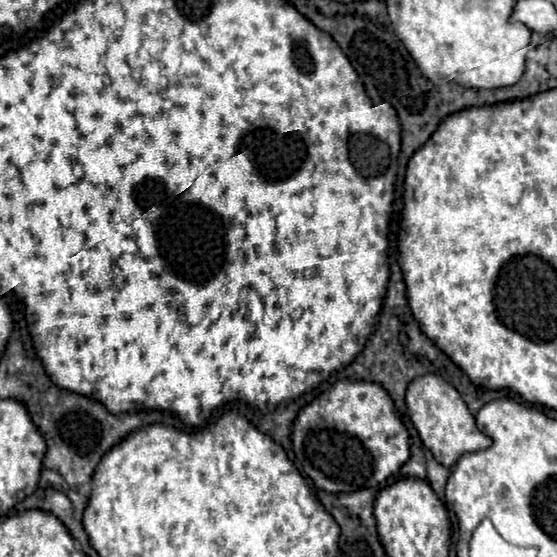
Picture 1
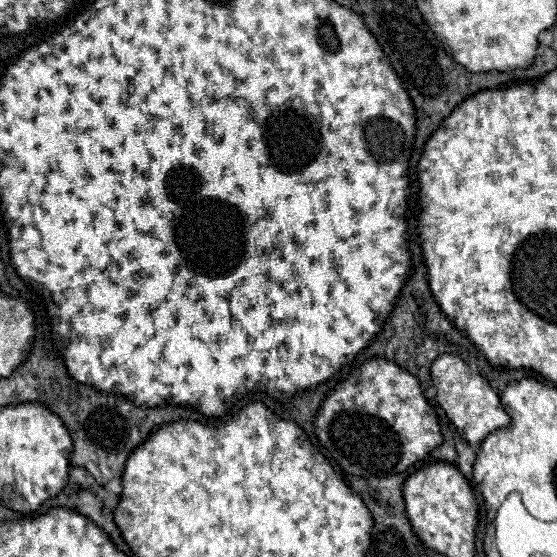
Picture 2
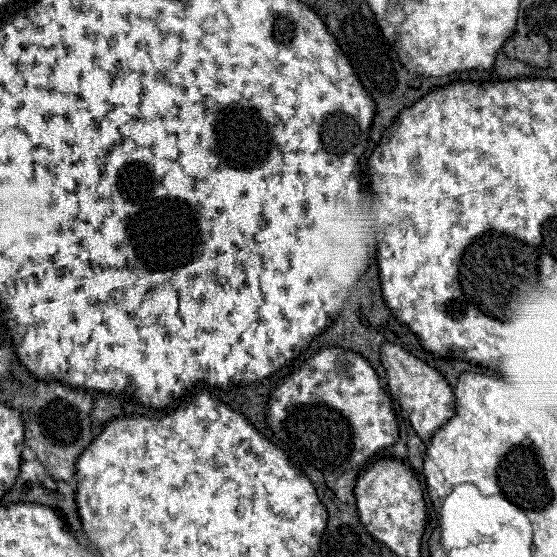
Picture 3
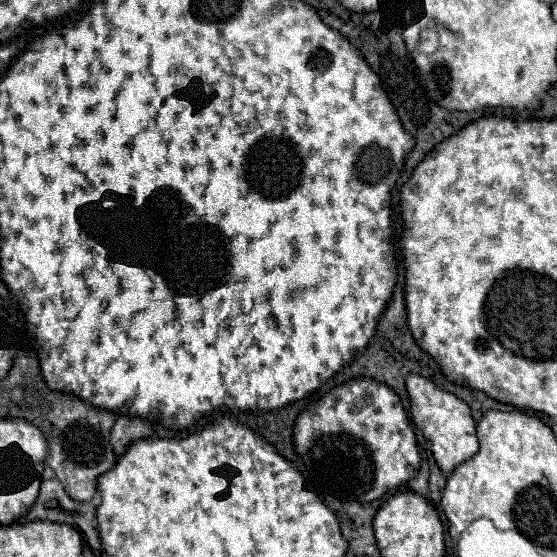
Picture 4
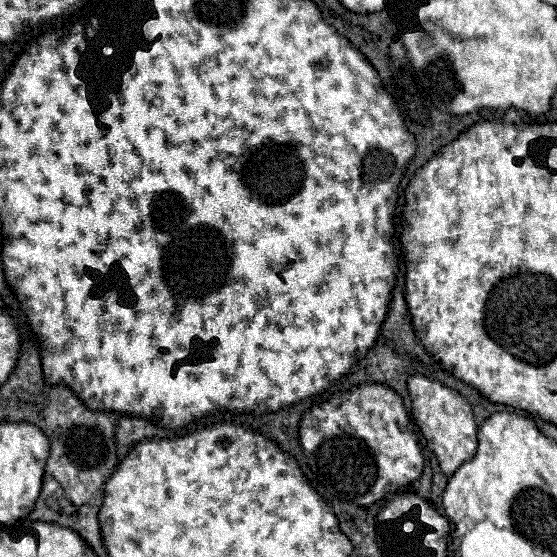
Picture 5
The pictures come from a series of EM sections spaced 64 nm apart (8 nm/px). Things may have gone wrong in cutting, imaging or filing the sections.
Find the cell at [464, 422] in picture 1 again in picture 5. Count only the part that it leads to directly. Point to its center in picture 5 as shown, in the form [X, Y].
[446, 418]

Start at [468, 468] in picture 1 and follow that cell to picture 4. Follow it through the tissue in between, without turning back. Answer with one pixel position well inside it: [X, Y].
[522, 479]

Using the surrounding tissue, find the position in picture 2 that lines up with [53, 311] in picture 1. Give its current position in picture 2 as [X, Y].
[72, 307]

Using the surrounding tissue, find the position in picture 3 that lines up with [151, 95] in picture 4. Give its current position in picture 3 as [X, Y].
[118, 74]

